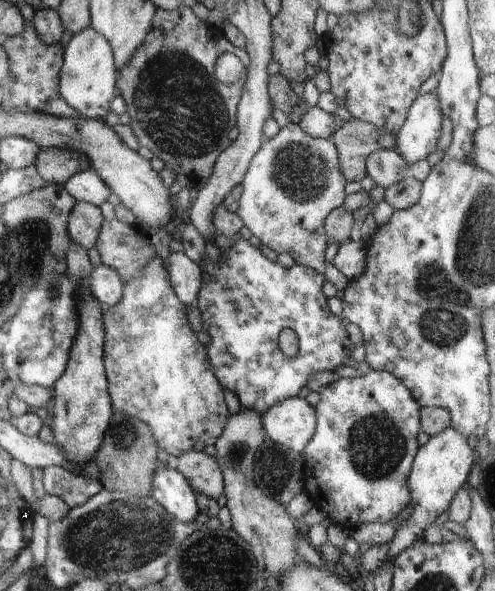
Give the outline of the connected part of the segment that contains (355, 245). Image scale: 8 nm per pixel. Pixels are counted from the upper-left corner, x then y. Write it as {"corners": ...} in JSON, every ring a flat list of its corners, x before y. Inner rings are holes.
{"corners":[[353,237,340,243,333,264,349,280,360,277,366,269,367,242]]}

